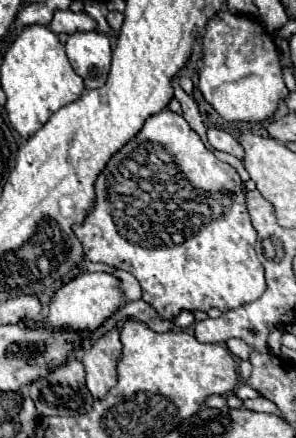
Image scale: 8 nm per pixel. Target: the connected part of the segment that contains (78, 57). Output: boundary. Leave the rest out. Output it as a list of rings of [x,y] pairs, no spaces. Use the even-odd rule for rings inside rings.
[[[73,33],[65,51],[71,67],[85,81],[85,89],[103,87],[111,67],[111,41],[105,33]]]

